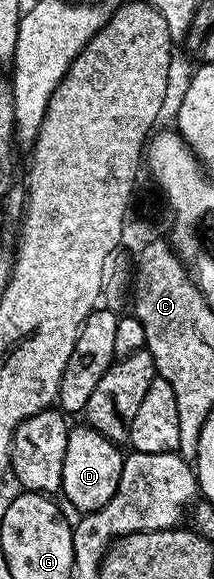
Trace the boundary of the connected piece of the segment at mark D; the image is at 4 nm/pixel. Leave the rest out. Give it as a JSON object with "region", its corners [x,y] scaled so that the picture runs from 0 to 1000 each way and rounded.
{"region":[[[346,734],[327,741],[318,775],[299,782],[299,817],[280,855],[285,860],[308,860],[364,886],[397,886],[467,879],[505,872],[505,865],[523,865],[561,838],[579,779],[556,767],[505,762],[505,755],[472,751],[449,739],[416,734],[379,736]]]}

